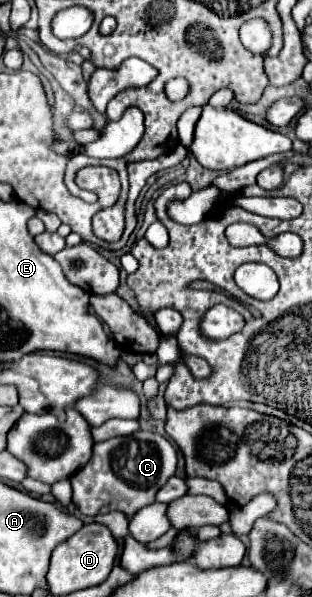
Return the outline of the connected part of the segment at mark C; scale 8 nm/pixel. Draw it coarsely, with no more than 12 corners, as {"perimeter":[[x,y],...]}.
{"perimeter":[[136,431],[94,443],[70,477],[84,515],[154,503],[176,449]]}

